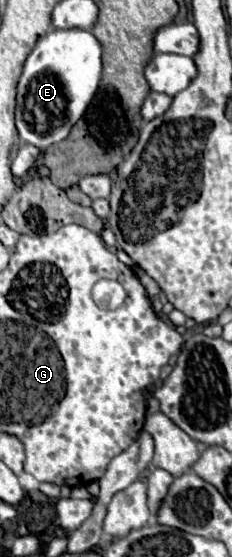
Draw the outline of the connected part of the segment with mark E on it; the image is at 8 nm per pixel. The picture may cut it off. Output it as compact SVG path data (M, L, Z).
M52 29L24 61L16 97L16 129L22 141L46 149L68 137L72 125L88 109L102 73L102 47L90 31Z

